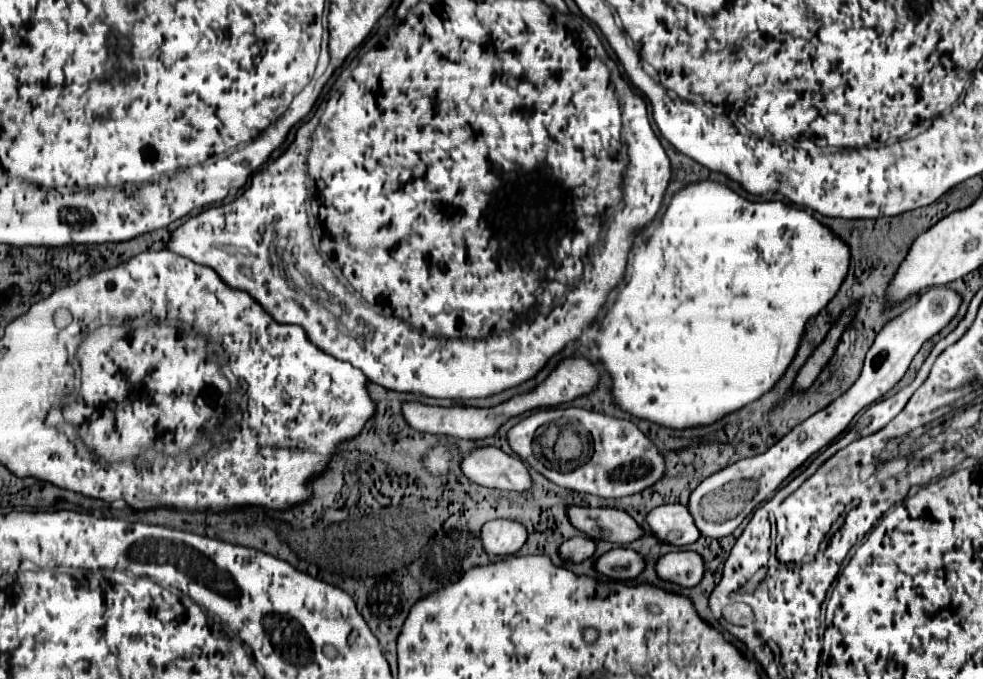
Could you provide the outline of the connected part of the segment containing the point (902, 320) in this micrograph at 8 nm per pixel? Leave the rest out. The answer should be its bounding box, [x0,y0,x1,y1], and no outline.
[687,287,961,539]

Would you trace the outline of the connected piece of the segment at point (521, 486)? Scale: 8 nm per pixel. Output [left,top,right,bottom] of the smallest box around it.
[461,447,531,491]

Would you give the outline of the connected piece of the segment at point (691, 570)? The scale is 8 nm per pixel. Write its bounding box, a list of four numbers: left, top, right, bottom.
[655,551,703,587]

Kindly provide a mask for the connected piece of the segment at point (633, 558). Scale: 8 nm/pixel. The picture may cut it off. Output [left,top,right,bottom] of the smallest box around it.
[593,549,643,581]

